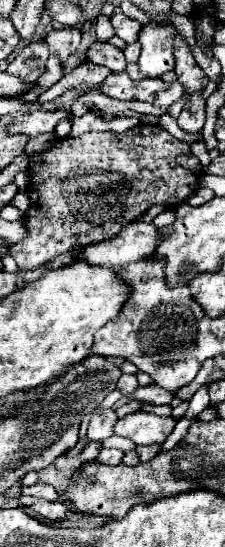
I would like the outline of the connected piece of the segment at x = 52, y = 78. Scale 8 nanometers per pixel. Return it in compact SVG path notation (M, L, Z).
M52 54L46 63L45 72L40 76L40 80L38 80L38 86L36 86L32 92L28 90L24 96L16 96L16 100L22 100L22 102L36 102L38 96L40 96L44 90L48 90L52 84L56 84L60 78L62 78L60 58L58 58L56 54Z

